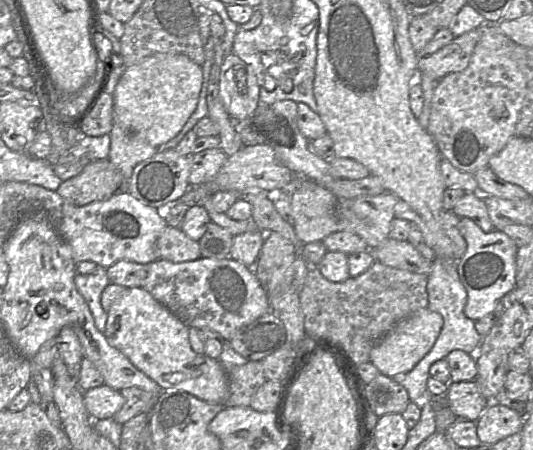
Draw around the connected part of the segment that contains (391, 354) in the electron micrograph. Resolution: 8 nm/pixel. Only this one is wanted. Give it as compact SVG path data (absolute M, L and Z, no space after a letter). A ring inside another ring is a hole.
M428 308L416 310L400 320L393 329L370 351L369 362L388 377L411 371L431 350L443 326L443 318Z

